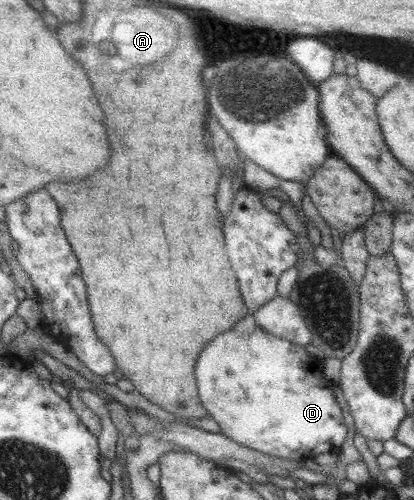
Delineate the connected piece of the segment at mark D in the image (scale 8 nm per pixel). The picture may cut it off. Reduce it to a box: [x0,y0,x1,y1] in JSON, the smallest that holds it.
[194,313,347,461]

